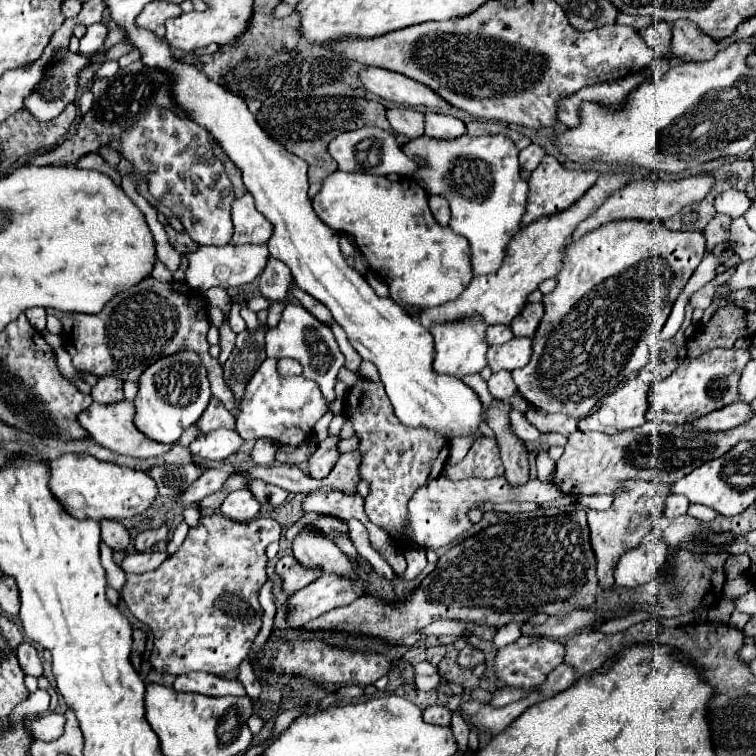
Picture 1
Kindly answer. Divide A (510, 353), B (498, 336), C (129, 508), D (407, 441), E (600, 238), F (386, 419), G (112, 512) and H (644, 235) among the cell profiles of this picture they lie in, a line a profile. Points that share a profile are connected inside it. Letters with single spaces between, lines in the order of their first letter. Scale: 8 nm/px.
A
B
C G
D F
E H

